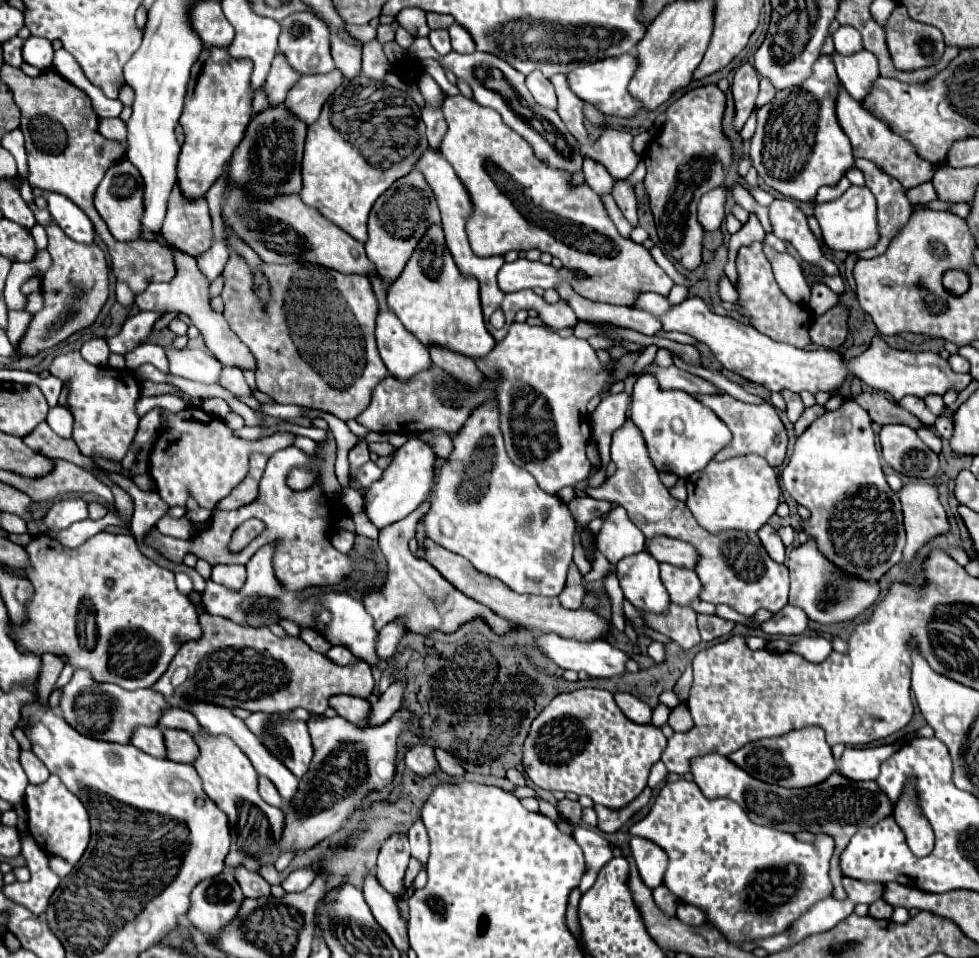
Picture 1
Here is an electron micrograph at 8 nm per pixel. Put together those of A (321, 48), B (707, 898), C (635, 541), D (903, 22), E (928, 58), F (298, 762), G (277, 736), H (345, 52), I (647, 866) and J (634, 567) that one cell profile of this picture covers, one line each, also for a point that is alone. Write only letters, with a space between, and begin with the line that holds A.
A
B
C
D E
F G
H
I
J

